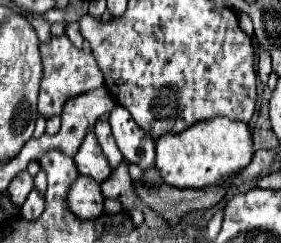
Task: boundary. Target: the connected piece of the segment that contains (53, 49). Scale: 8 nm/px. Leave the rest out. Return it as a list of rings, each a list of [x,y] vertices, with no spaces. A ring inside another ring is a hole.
[[[66,34],[52,38],[48,44],[40,44],[40,52],[42,52],[42,66],[44,66],[44,78],[40,84],[40,96],[38,96],[38,112],[44,118],[52,118],[52,116],[60,116],[62,106],[68,98],[78,96],[78,94],[86,94],[92,90],[98,90],[104,86],[104,78],[102,78],[102,70],[94,58],[94,54],[78,50],[70,38]]]

